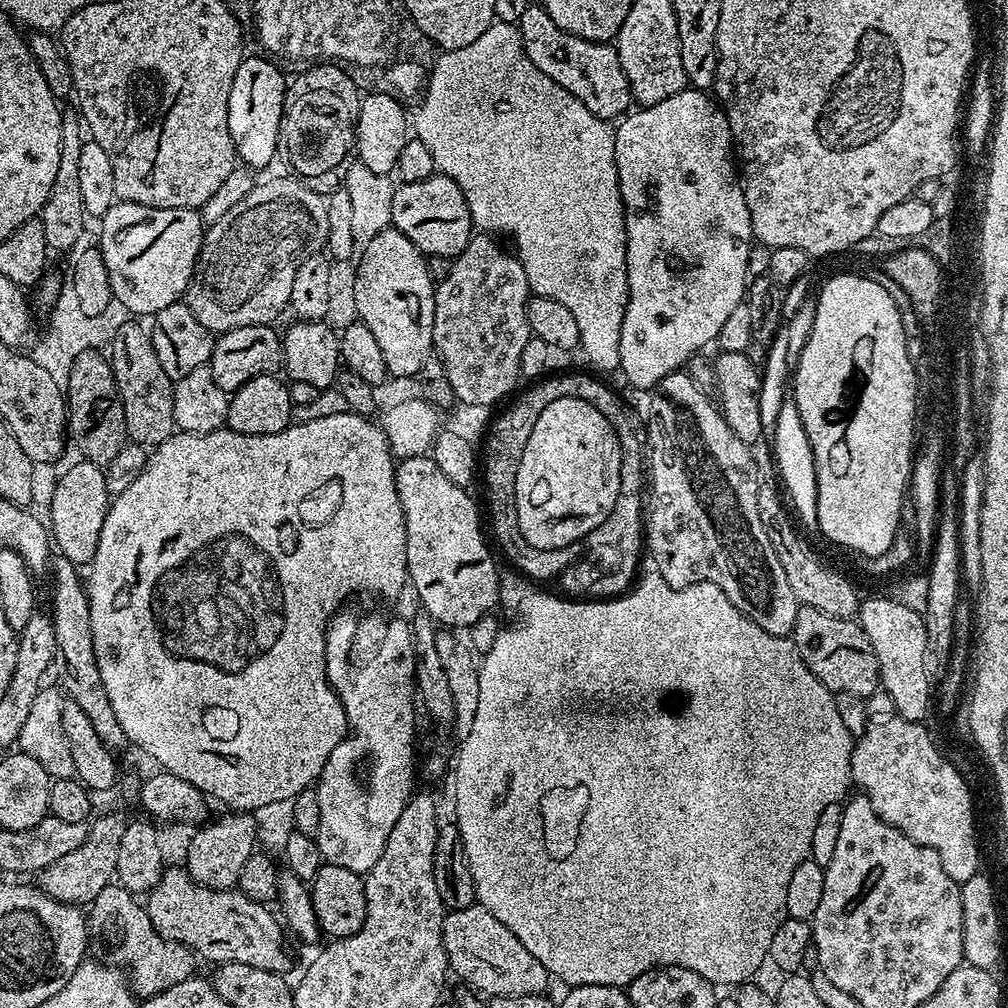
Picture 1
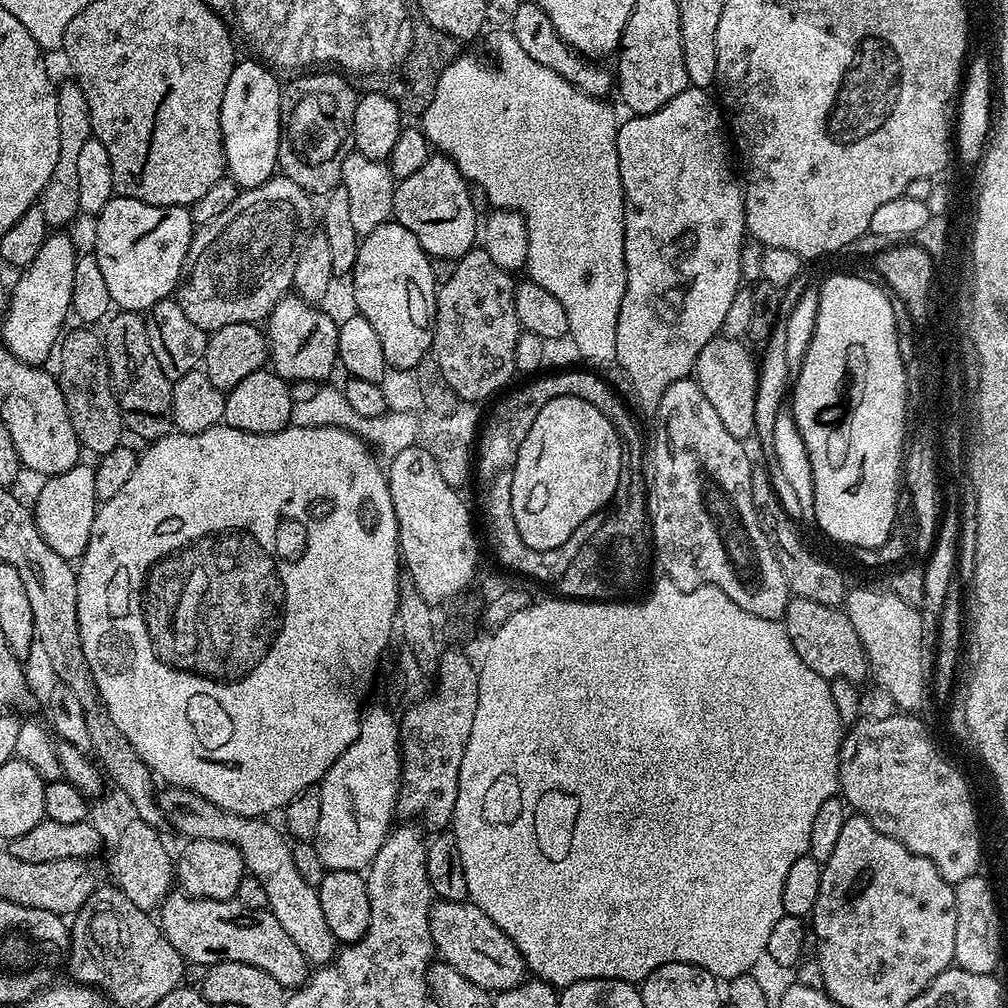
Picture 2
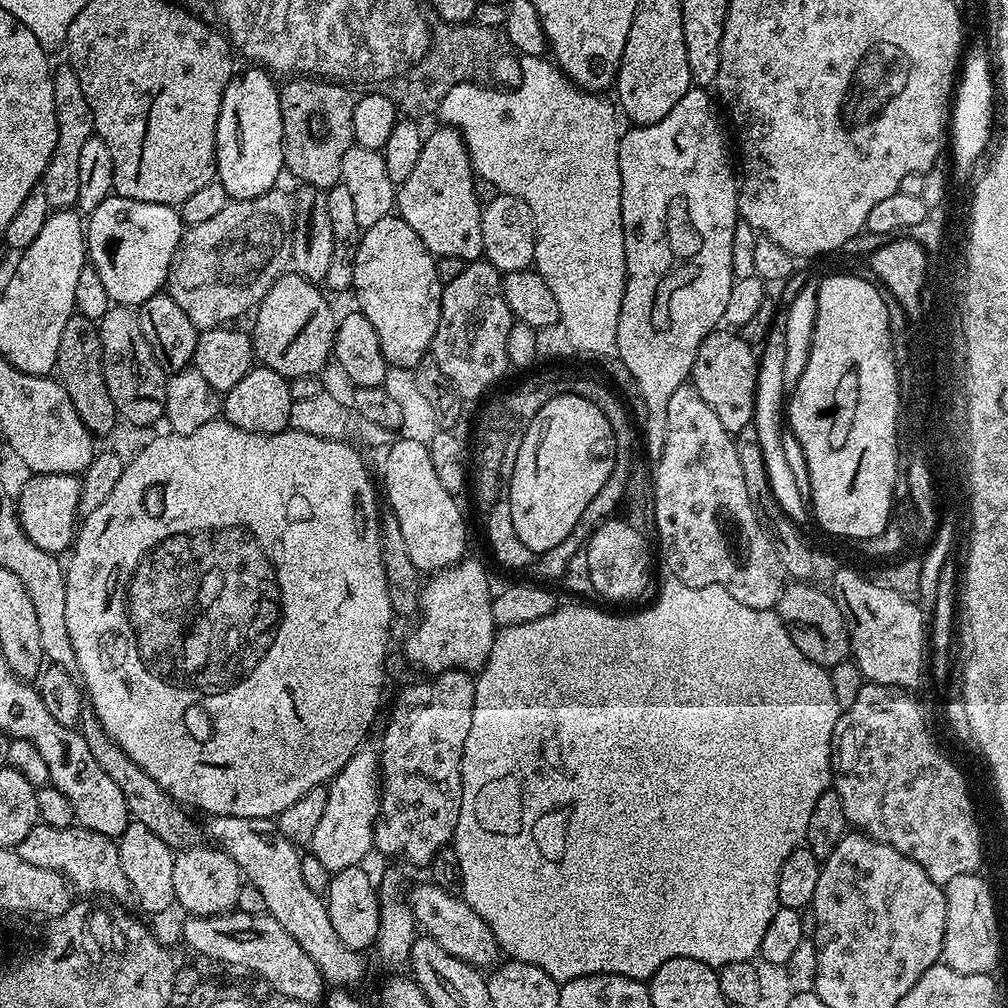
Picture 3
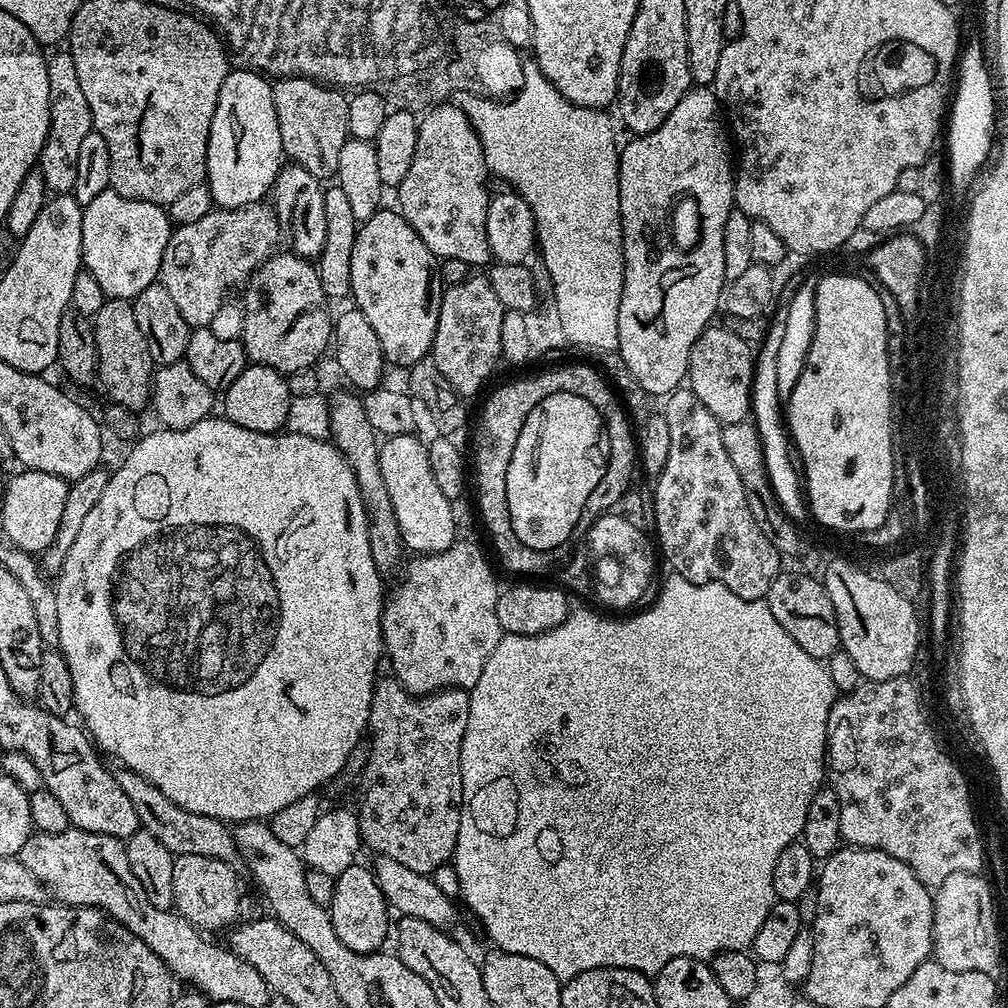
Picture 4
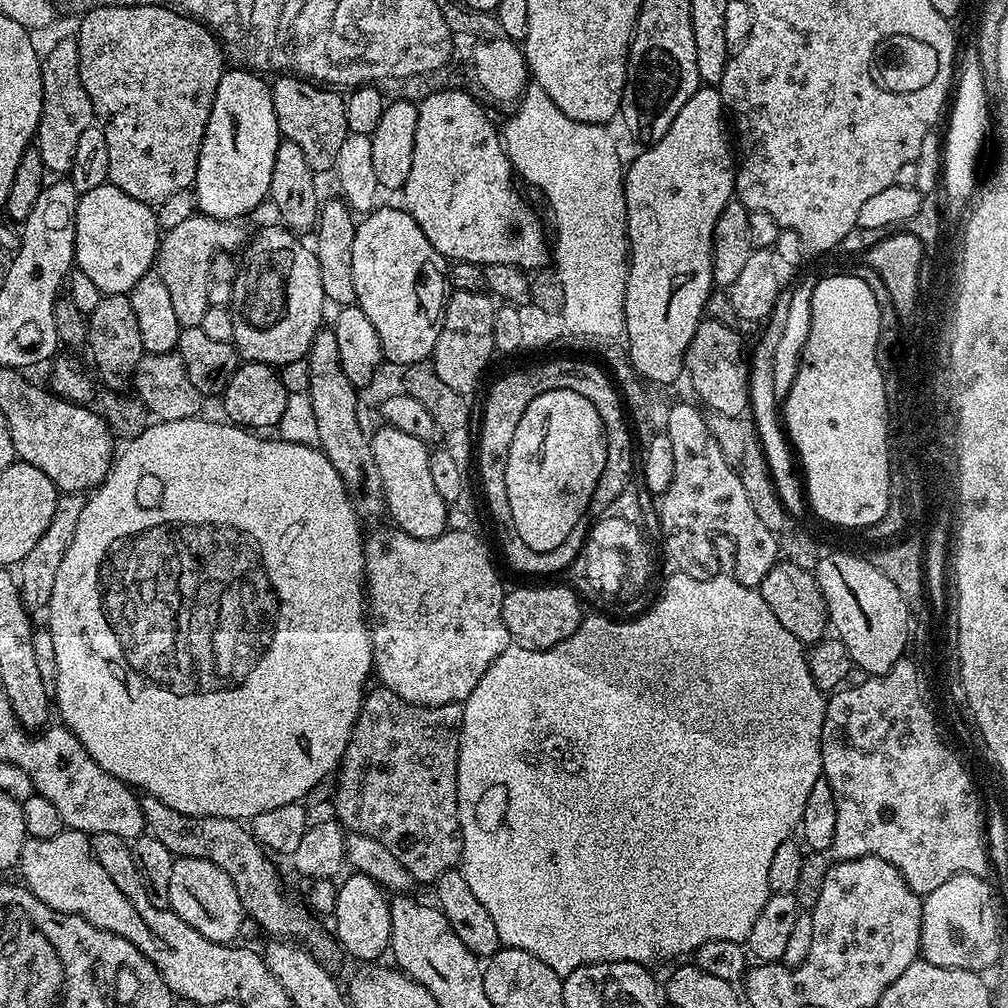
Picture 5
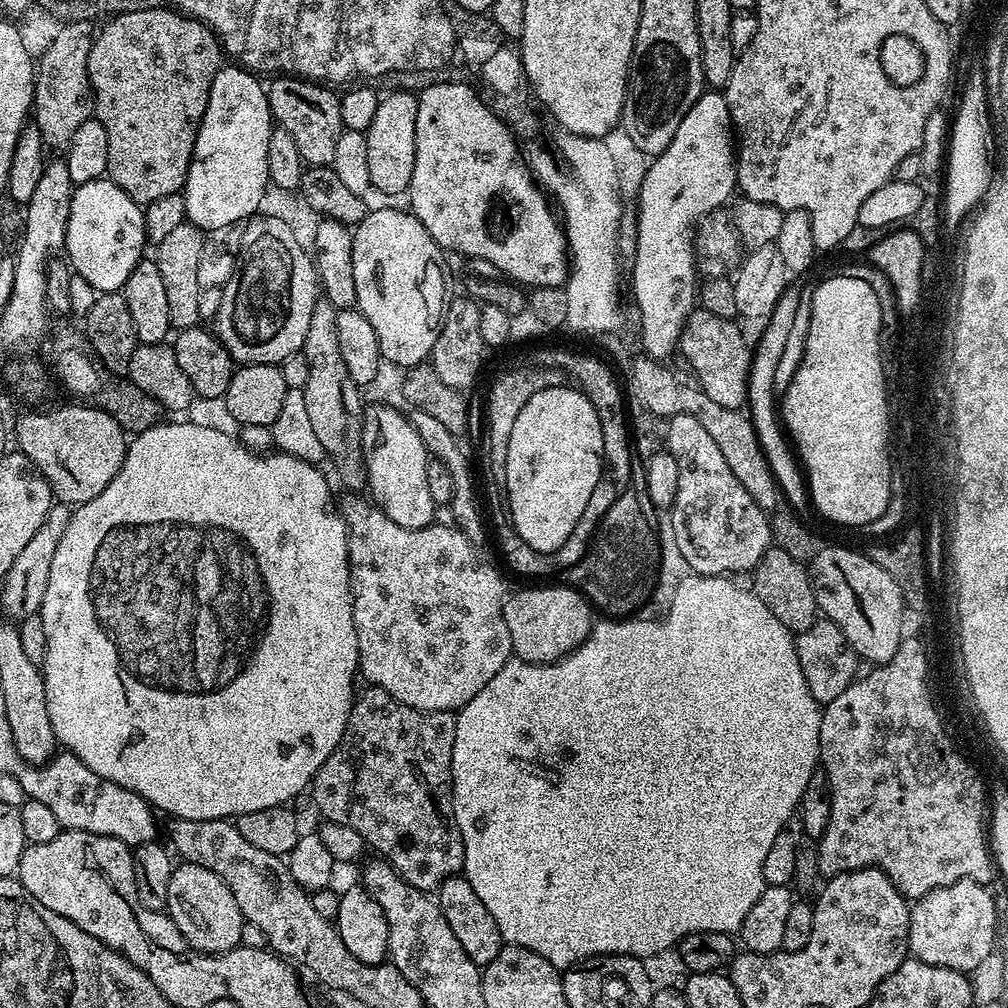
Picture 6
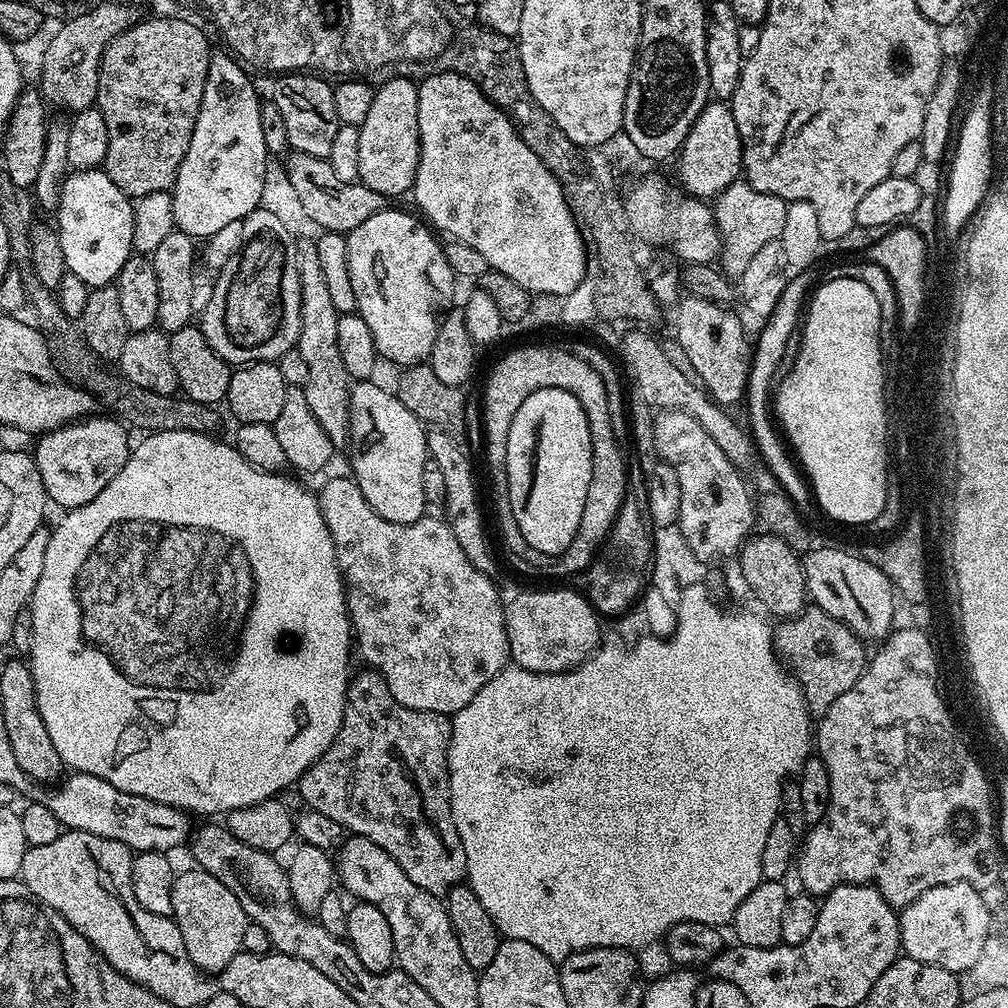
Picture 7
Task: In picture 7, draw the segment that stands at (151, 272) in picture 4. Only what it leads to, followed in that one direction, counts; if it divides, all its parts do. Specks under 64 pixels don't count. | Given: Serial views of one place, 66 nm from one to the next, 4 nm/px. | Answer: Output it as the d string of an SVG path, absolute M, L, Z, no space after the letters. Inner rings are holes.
M91 168L85 172L73 171L65 176L64 185L60 191L60 204L54 209L54 227L60 234L60 242L62 244L62 258L66 258L66 266L78 278L82 278L82 282L88 284L89 289L107 288L116 279L116 275L122 270L122 266L126 266L126 262L134 254L132 239L134 238L134 204L133 201L122 190L118 190L118 186L114 186L114 182L110 182L110 178L100 168Z

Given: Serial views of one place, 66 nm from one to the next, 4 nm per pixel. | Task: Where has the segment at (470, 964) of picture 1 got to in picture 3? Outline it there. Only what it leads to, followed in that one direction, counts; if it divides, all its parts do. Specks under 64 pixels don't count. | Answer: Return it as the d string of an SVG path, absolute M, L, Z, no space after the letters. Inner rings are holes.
M436 882L416 884L406 892L408 905L422 929L423 935L430 937L446 954L454 954L454 958L462 958L462 962L472 964L481 970L491 969L502 960L500 944L494 938L490 926L482 922L480 915L464 901L463 895L447 892L447 887Z

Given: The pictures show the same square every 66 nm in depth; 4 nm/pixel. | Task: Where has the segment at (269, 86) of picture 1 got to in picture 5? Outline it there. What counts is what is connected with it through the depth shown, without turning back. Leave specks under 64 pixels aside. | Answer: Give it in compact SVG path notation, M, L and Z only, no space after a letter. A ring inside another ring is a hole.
M240 66L233 69L225 71L214 94L214 106L198 154L194 191L196 207L203 215L239 221L269 199L274 154L278 154L282 137L274 114L272 89L265 77Z

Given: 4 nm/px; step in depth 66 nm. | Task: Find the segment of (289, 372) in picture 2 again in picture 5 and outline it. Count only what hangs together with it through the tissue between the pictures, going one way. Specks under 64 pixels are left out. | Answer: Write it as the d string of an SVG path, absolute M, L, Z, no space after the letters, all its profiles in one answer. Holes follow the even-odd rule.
M267 226L261 227L256 233L257 236L247 241L246 253L248 252L248 261L244 264L244 269L236 276L236 285L232 288L232 336L230 335L231 343L235 344L236 351L245 361L254 364L271 364L279 366L289 364L290 362L298 362L305 359L310 350L310 346L314 342L314 338L322 331L320 324L324 320L324 308L326 309L326 301L324 291L322 290L322 278L318 275L318 258L315 251L311 247L308 248L299 240L295 231L289 230L283 226Z

